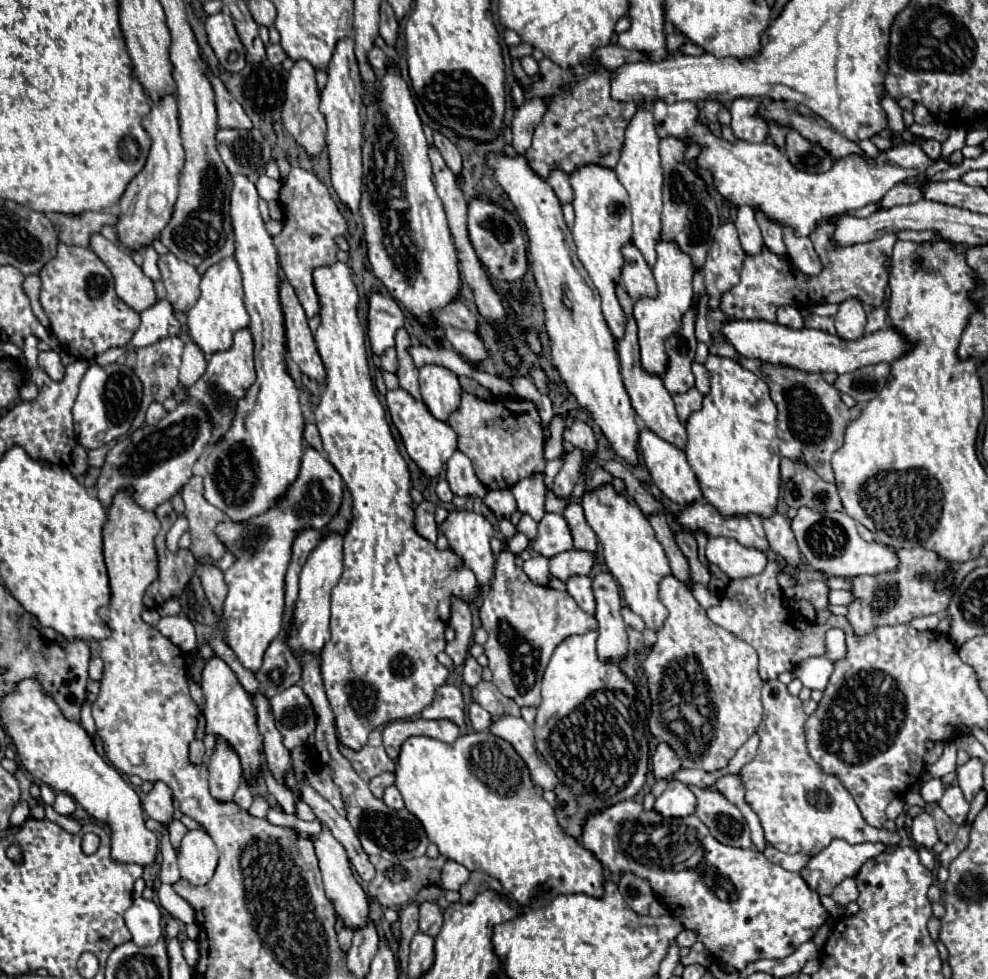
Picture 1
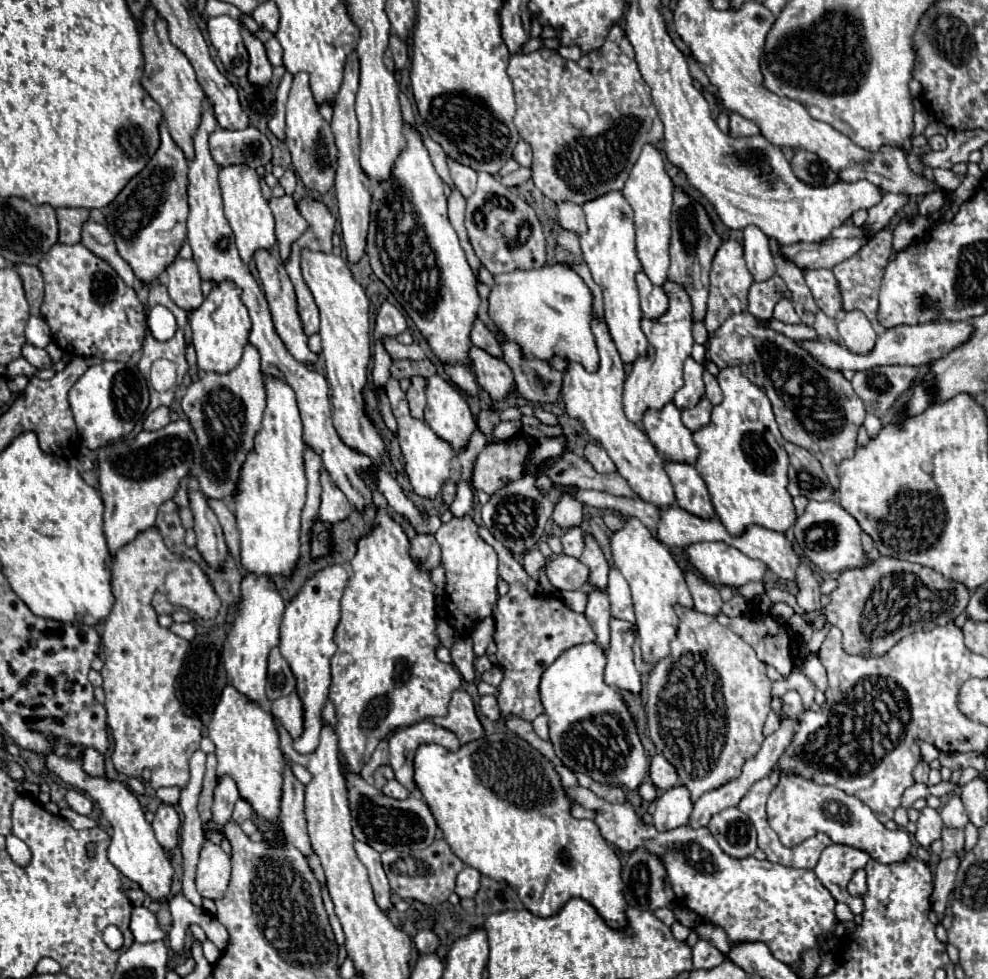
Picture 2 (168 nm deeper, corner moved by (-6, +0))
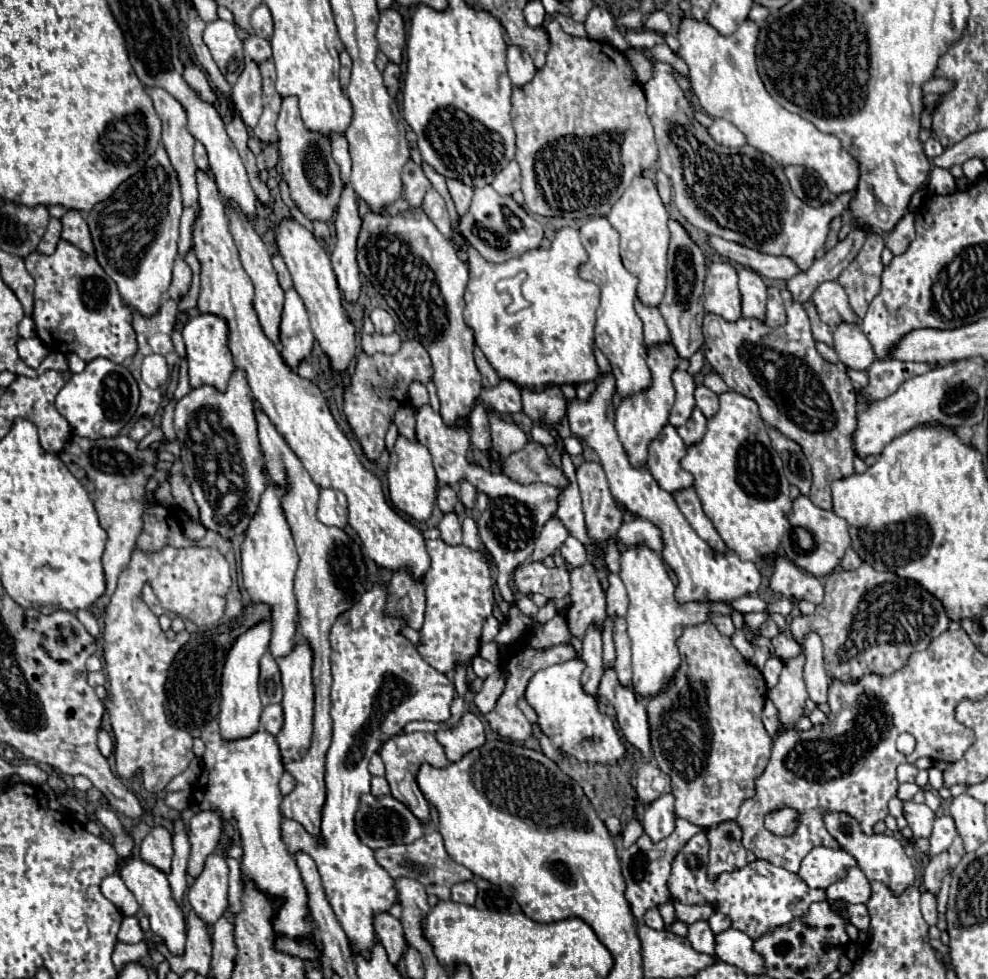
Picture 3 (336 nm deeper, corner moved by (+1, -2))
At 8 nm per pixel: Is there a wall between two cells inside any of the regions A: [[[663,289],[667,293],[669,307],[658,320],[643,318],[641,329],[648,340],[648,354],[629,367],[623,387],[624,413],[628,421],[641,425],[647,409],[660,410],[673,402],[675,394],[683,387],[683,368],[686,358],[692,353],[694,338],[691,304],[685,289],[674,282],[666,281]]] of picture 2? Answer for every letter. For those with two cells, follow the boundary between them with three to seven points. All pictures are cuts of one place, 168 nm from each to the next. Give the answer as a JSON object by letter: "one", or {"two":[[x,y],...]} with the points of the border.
{"A":"one"}

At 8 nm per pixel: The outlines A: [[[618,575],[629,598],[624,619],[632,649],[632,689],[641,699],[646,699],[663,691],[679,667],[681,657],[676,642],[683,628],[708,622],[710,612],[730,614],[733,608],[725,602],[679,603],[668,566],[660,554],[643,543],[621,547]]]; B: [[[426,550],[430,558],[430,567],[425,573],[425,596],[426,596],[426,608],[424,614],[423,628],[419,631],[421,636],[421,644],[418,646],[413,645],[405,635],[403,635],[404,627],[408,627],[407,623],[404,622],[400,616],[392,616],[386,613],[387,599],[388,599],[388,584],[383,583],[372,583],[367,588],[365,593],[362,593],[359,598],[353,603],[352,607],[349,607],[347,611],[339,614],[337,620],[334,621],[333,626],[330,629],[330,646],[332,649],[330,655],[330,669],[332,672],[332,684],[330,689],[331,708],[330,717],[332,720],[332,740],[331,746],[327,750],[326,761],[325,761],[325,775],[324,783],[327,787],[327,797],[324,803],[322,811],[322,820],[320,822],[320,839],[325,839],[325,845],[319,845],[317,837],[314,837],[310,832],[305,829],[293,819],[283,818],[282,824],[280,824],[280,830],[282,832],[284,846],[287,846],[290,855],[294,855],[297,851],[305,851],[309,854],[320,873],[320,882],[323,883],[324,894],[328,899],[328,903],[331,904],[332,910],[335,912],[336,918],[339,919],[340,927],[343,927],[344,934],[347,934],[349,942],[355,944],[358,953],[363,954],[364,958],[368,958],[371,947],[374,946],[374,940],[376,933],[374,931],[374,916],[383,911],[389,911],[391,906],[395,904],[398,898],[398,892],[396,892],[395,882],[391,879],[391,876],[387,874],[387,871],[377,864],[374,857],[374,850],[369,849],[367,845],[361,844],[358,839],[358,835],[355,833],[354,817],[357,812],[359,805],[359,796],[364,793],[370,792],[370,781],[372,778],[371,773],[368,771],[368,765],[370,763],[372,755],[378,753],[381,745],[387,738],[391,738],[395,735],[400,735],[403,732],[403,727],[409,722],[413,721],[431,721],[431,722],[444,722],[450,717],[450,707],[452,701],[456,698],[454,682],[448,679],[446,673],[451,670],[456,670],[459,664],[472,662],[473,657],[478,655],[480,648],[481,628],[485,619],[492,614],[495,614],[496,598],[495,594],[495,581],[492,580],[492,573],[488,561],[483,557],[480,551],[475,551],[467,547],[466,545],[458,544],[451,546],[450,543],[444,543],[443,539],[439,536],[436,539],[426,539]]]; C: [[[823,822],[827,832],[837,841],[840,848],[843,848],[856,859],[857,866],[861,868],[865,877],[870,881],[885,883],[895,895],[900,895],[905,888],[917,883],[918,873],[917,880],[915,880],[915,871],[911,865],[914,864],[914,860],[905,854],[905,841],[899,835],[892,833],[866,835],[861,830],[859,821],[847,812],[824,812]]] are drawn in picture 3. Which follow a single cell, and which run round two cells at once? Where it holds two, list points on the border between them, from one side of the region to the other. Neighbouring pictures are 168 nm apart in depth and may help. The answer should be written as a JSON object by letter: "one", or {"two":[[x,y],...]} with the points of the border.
{"A":"one","B":{"two":[[417,646],[416,648],[420,656],[444,674]]},"C":"one"}

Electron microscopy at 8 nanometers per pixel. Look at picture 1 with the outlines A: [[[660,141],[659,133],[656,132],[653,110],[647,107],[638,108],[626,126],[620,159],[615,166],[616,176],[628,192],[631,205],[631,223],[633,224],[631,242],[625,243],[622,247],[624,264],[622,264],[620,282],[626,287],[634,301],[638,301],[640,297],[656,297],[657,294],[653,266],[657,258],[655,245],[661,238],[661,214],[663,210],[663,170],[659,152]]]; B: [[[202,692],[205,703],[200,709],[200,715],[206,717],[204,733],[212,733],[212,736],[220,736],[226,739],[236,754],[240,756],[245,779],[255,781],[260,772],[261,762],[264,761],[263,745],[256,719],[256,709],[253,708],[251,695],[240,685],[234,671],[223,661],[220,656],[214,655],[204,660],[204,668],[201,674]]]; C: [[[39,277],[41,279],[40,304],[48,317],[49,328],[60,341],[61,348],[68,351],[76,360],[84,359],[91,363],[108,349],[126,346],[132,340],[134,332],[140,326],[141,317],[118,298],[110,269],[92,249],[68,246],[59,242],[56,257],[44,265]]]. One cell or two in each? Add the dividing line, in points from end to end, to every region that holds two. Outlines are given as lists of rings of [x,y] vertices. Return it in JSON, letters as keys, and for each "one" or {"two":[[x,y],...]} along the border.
{"A":{"two":[[630,242],[641,252],[643,258],[652,268]]},"B":"one","C":"one"}

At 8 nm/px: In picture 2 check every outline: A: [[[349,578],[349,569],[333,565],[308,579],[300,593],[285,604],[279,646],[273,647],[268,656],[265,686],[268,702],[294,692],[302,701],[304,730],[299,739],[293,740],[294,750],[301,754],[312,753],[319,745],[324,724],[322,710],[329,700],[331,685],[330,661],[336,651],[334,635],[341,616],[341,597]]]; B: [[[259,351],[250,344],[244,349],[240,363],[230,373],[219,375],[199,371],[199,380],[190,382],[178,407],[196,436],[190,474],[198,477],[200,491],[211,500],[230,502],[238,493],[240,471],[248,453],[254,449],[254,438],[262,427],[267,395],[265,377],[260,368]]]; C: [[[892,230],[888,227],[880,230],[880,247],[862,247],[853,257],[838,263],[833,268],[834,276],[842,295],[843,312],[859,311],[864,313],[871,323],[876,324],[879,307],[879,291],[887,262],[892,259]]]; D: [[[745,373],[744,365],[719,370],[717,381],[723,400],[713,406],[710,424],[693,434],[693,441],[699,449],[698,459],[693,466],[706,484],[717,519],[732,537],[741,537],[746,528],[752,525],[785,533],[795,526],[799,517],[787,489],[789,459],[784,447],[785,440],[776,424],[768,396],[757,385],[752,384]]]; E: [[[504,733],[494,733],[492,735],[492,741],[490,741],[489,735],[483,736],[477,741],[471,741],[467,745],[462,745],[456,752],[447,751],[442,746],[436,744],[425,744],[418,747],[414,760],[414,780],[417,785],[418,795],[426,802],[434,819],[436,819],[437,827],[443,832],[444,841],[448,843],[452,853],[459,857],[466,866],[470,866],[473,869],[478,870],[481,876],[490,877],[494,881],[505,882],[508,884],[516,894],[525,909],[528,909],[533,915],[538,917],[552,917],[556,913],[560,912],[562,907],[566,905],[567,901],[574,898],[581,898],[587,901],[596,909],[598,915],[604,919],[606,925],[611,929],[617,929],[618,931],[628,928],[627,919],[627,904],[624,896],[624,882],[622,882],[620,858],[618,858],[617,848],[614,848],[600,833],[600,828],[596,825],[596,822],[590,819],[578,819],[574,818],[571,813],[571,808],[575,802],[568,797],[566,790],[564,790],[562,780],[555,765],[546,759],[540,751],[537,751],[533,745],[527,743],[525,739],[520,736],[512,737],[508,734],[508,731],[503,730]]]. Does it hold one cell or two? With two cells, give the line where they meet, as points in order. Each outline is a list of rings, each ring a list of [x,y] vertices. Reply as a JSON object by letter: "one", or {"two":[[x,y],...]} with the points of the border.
{"A":{"two":[[279,646],[278,650],[293,675],[295,691]]},"B":"one","C":"one","D":"one","E":"one"}

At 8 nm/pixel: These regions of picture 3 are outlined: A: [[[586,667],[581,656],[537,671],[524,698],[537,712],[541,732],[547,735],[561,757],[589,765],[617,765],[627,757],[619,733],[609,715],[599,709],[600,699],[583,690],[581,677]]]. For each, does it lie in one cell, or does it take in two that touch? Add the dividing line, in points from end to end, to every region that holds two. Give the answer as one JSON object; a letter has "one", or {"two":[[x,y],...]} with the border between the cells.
{"A":"one"}

